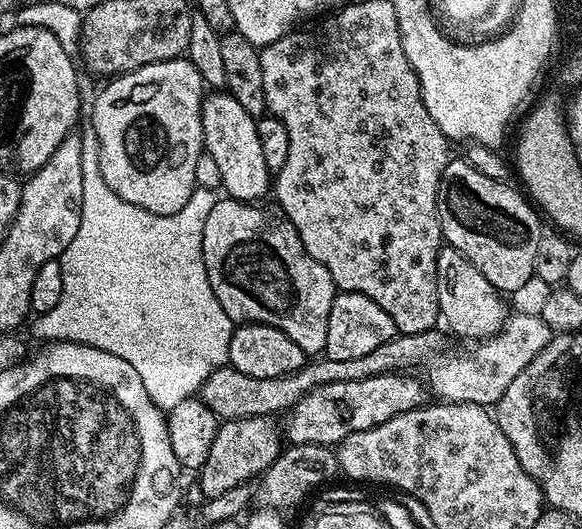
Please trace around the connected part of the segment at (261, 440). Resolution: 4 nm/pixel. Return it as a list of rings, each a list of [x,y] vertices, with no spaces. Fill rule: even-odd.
[[[259,416],[245,420],[226,420],[217,427],[210,454],[206,454],[206,462],[198,470],[201,497],[217,496],[226,490],[234,490],[234,486],[253,481],[280,457],[282,436],[277,425],[275,428],[272,424],[275,423],[269,417]]]

